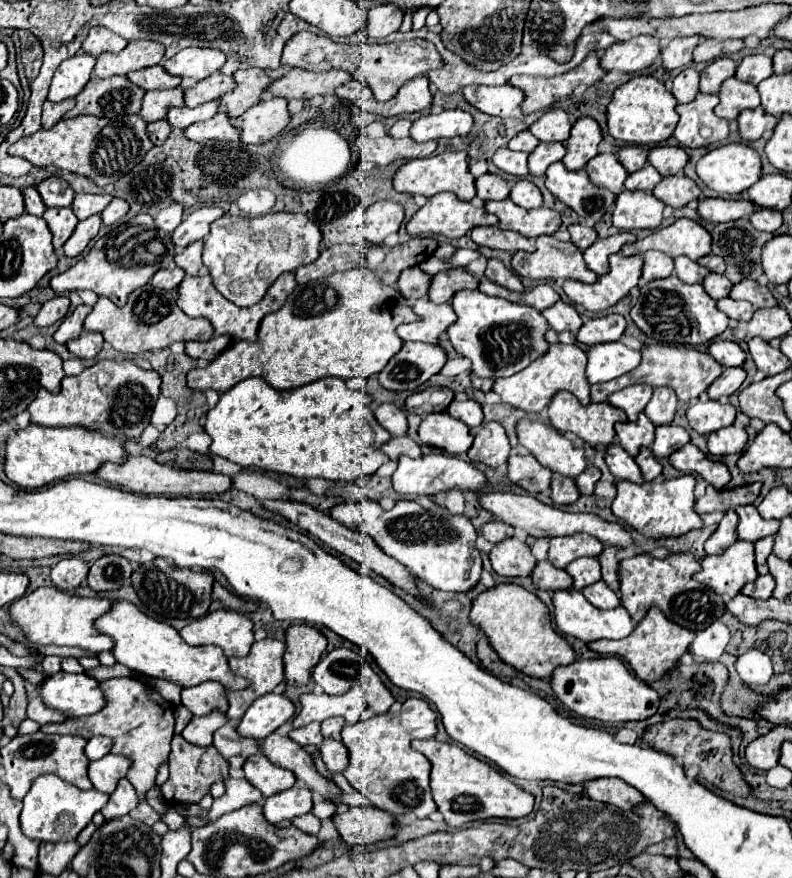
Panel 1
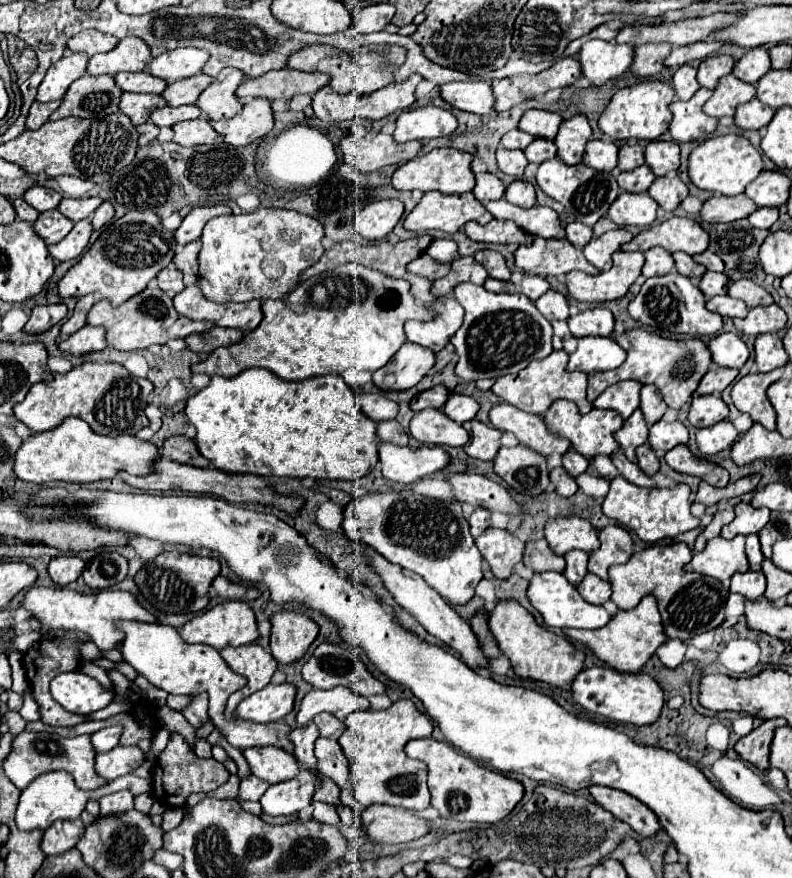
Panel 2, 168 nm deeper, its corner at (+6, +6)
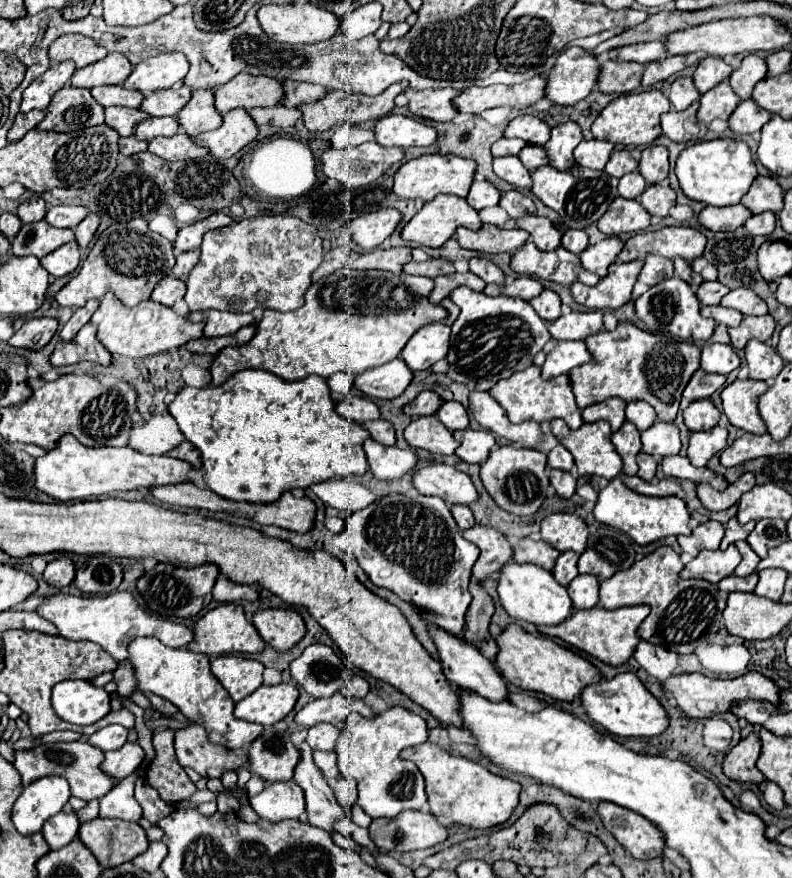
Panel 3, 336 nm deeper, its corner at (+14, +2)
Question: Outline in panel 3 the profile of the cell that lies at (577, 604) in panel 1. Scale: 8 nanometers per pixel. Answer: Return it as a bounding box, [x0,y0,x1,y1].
[498,562,574,626]

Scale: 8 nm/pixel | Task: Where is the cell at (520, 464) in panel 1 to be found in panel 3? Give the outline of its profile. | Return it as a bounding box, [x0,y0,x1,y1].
[480,446,550,516]

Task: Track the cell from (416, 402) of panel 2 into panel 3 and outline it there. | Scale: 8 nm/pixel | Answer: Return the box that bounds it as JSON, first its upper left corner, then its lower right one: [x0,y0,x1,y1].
[404,390,442,418]

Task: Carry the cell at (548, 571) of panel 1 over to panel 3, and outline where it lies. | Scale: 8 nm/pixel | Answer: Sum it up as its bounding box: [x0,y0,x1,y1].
[514,538,558,570]

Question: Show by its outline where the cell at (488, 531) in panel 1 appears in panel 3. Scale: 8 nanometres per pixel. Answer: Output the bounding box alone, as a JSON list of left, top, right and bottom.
[452,504,476,530]

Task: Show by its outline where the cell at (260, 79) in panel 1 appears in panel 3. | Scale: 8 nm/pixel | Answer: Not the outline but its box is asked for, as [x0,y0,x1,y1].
[176,90,222,136]

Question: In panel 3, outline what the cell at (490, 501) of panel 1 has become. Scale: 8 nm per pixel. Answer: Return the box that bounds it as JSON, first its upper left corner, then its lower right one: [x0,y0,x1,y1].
[412,464,478,504]

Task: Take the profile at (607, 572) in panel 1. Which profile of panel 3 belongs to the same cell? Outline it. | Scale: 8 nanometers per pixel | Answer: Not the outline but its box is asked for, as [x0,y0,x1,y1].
[580,526,634,582]

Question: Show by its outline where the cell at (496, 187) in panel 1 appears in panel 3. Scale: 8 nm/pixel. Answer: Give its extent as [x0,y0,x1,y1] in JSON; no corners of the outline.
[466,182,500,210]

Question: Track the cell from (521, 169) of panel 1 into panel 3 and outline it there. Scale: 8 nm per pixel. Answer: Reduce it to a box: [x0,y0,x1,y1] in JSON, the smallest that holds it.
[494,156,532,188]

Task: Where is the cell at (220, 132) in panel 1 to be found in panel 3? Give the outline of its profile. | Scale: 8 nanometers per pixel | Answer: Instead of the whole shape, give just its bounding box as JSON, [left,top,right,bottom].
[148,134,206,162]

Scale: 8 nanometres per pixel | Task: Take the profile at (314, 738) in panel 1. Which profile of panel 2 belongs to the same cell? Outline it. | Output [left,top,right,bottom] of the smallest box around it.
[290,722,318,778]

